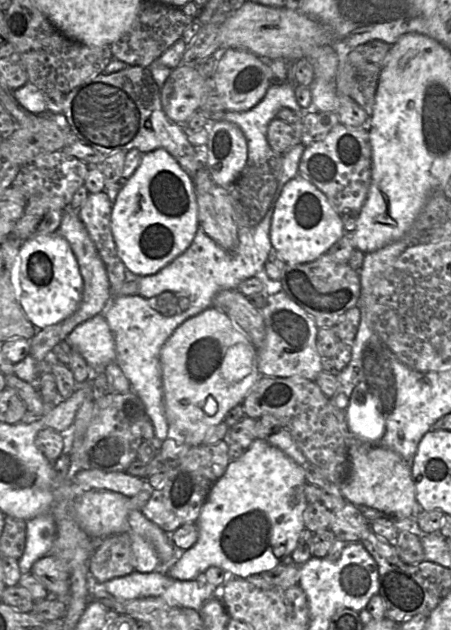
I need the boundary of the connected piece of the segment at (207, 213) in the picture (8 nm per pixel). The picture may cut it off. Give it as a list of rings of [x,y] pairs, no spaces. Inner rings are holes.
[[[206,163],[193,176],[198,205],[199,227],[221,248],[233,251],[238,244],[238,226],[234,220],[229,188],[218,186],[211,178]]]

